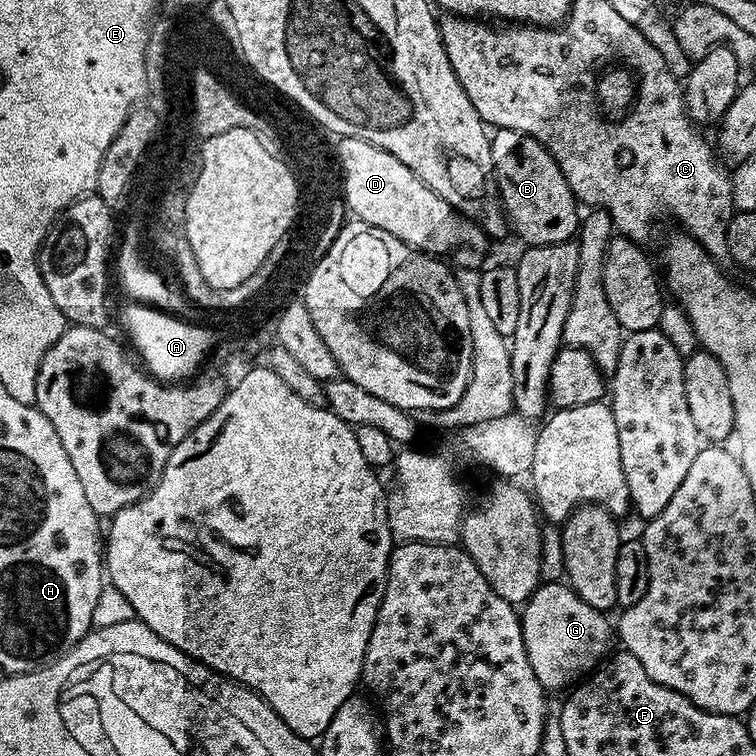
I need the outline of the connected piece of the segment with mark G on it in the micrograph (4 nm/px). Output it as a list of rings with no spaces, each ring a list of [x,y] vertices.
[[[544,582],[533,592],[523,605],[520,625],[530,666],[545,690],[575,685],[609,655],[612,640],[614,644],[614,628],[608,625],[608,618],[594,606],[586,606],[567,583]]]

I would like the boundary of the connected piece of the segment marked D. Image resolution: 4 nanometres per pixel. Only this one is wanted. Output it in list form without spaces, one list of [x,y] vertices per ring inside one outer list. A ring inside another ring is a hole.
[[[353,136],[343,137],[337,144],[340,145],[334,156],[342,173],[346,208],[355,219],[378,226],[378,230],[394,234],[394,238],[425,254],[444,254],[440,252],[452,252],[460,247],[480,248],[486,243],[479,224],[473,224],[438,198],[438,194],[434,194],[434,190],[423,184],[409,168],[402,166],[394,154]]]

